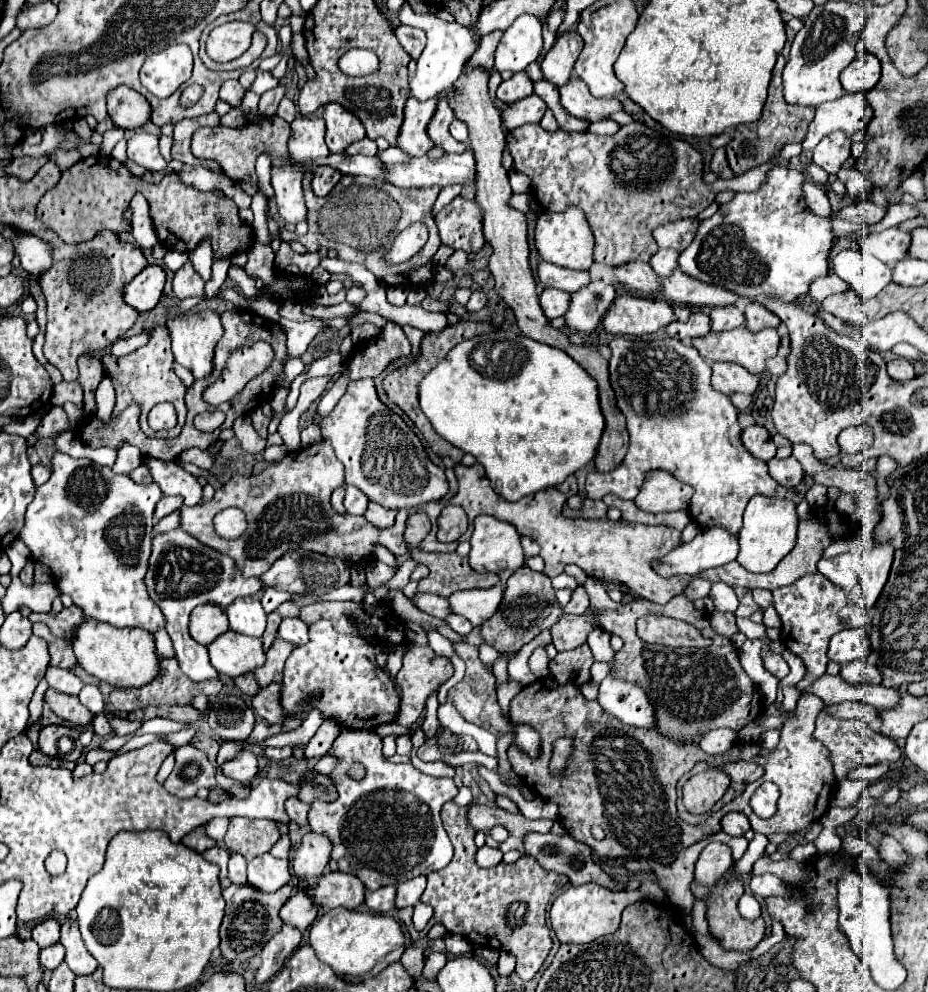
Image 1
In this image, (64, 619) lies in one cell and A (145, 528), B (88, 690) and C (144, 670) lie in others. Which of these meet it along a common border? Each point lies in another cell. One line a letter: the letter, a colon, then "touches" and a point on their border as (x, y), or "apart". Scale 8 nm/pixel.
A: touches (81, 608)
B: apart
C: touches (79, 625)

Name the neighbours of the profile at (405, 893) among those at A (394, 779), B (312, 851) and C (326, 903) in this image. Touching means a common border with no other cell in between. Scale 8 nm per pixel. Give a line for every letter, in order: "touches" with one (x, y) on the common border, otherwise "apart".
A: touches (410, 879)
B: apart
C: apart

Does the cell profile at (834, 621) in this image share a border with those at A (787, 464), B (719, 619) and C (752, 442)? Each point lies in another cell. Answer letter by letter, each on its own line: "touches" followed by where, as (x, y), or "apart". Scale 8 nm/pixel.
A: apart
B: apart
C: apart

